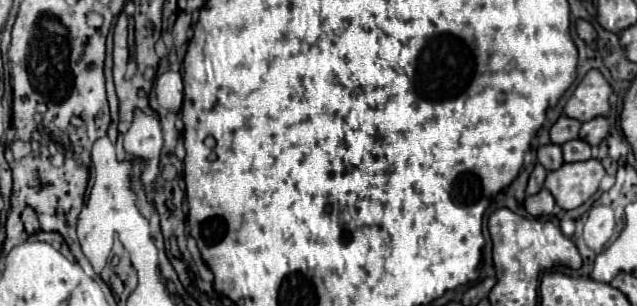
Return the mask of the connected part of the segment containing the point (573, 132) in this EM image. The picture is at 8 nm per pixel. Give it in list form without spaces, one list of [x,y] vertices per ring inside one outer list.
[[[559,117],[551,131],[549,131],[549,139],[557,145],[563,145],[565,141],[571,141],[571,139],[577,139],[579,137],[579,127],[581,123],[577,119],[571,119],[571,117]]]

